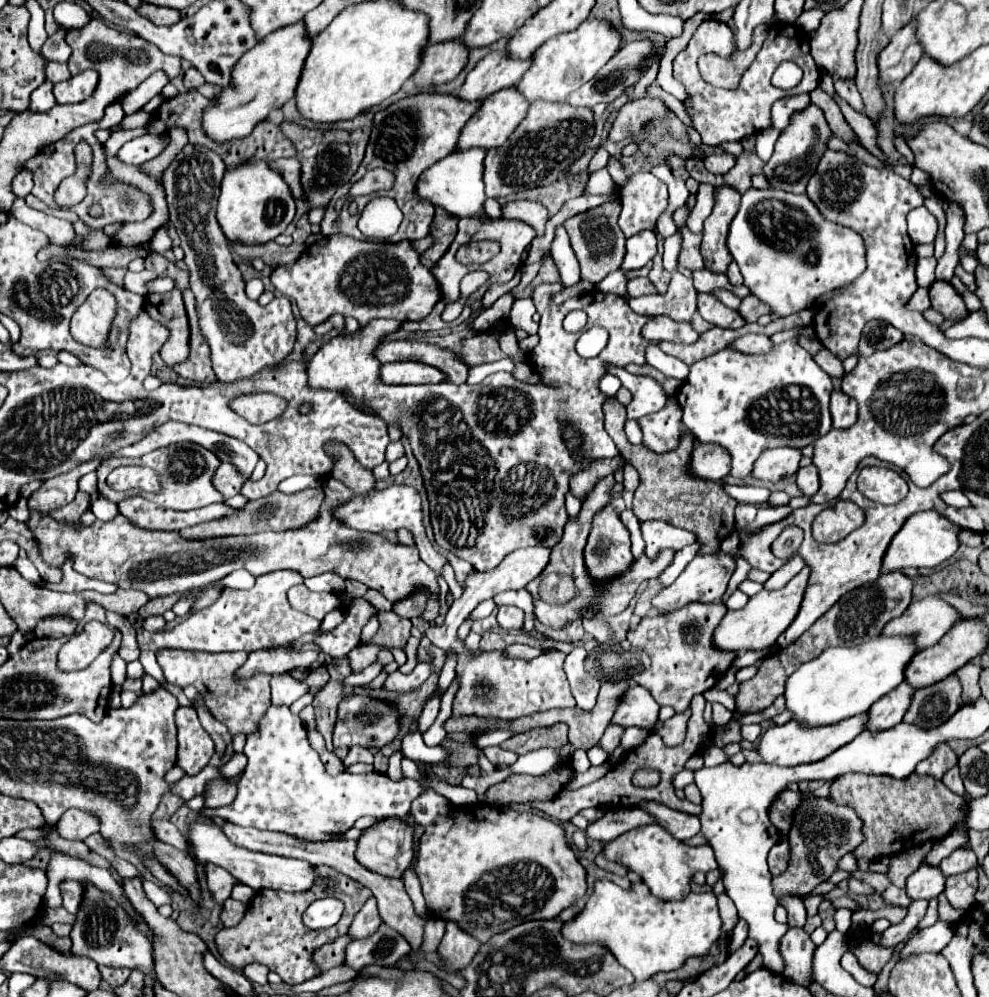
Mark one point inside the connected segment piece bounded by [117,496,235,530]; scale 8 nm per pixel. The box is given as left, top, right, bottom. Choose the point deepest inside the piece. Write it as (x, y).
(144, 513)

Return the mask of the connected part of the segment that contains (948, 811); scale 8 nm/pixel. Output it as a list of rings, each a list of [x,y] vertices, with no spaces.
[[[843,774],[831,786],[831,800],[855,808],[863,820],[865,842],[853,852],[855,858],[875,860],[915,848],[929,840],[939,840],[953,832],[961,820],[963,800],[929,776],[911,774],[905,780],[867,774]]]

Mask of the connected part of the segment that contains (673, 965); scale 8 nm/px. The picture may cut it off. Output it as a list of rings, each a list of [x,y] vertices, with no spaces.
[[[597,880],[591,898],[585,902],[583,910],[567,920],[561,928],[565,940],[573,944],[595,944],[607,946],[611,954],[615,954],[617,962],[633,974],[635,980],[647,980],[657,972],[671,972],[679,970],[687,958],[691,956],[705,956],[711,950],[713,942],[719,940],[721,934],[721,918],[717,914],[717,898],[713,892],[693,894],[689,892],[687,898],[681,900],[661,900],[655,898],[643,882],[633,882],[629,888],[621,888],[611,880]]]

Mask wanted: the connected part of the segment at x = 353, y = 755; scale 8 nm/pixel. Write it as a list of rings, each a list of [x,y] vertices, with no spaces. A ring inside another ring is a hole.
[[[351,746],[351,748],[349,748],[349,754],[347,754],[347,758],[345,758],[343,762],[345,762],[345,766],[355,764],[355,762],[373,764],[373,754],[371,754],[367,748],[361,748],[361,746]]]

